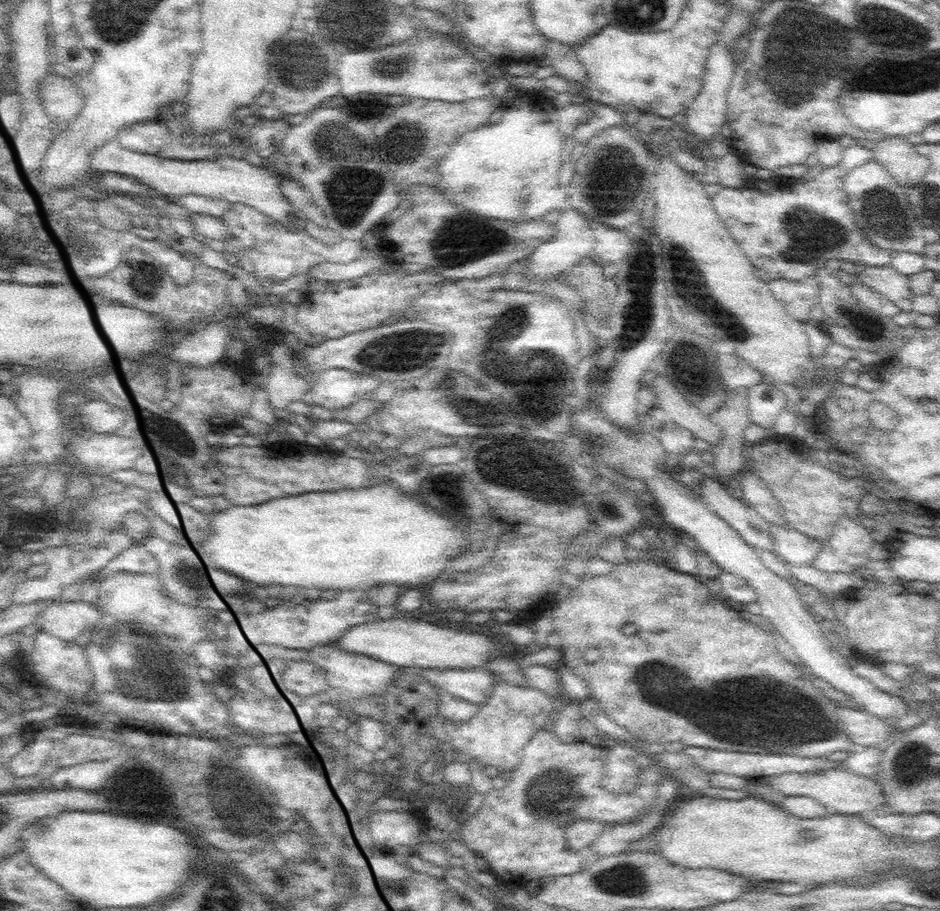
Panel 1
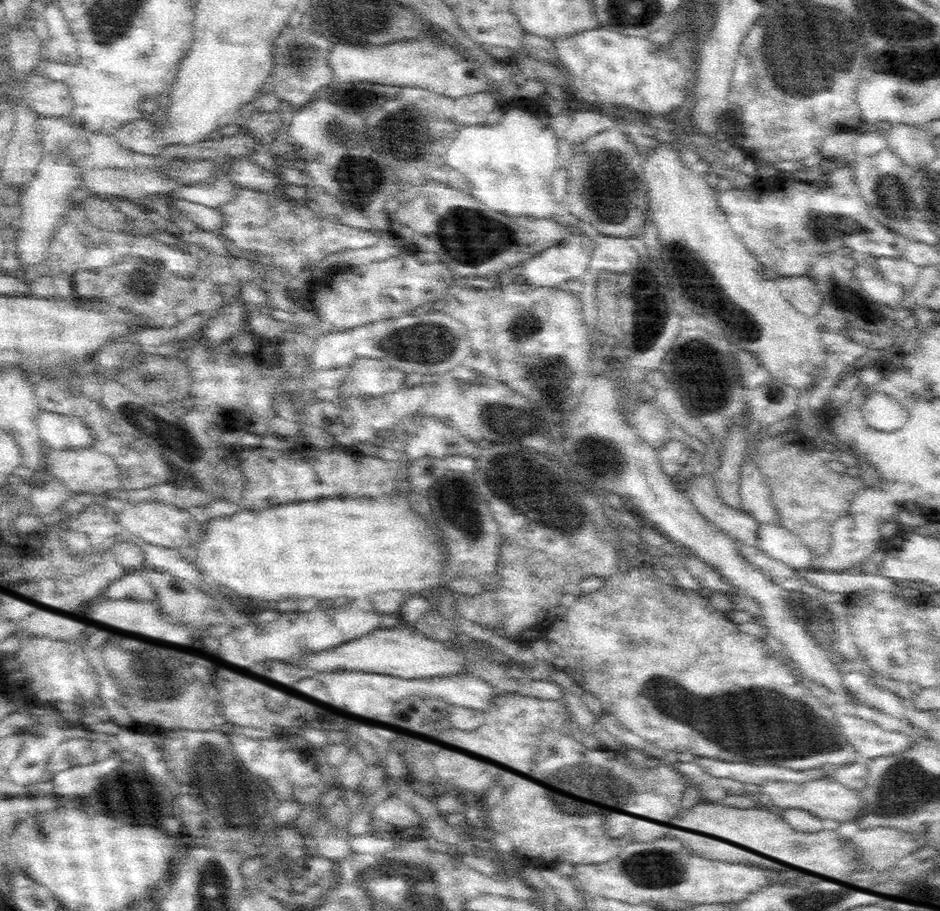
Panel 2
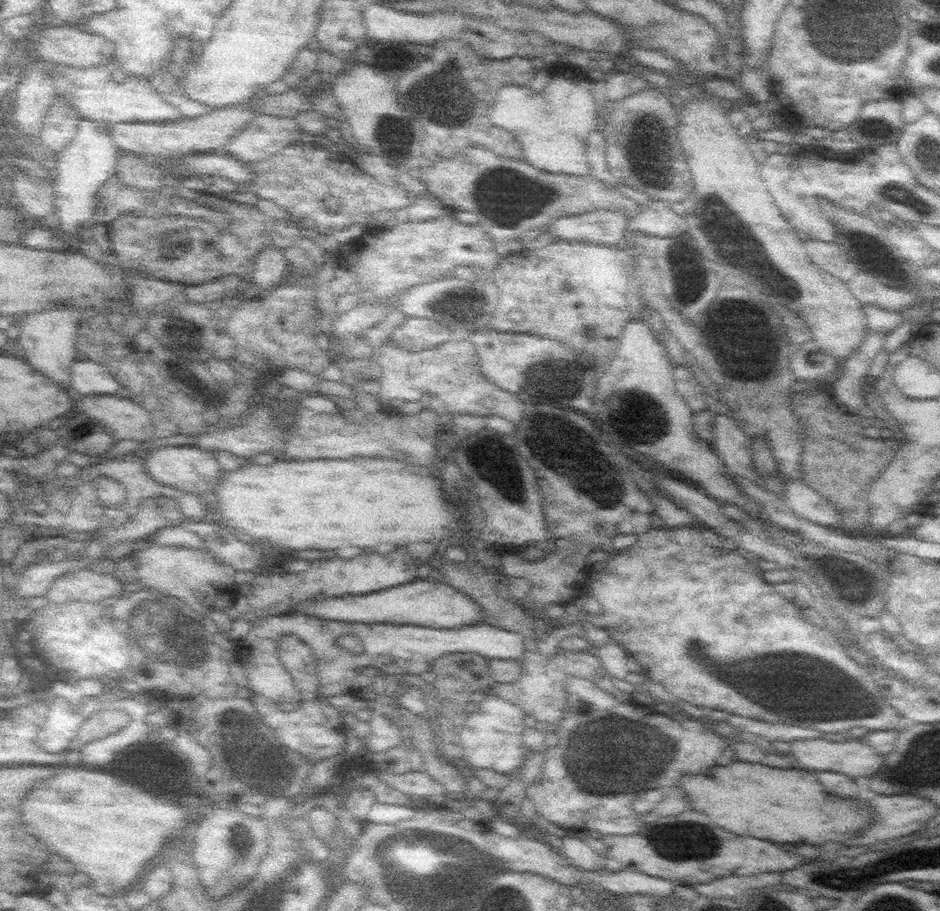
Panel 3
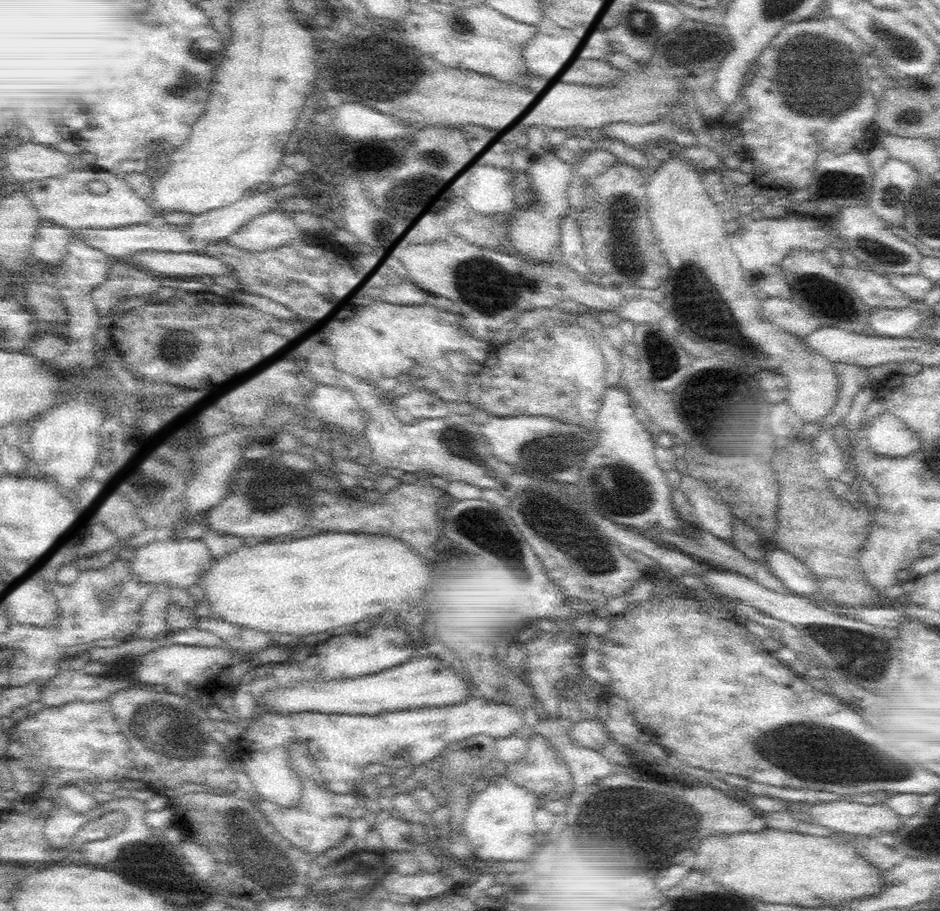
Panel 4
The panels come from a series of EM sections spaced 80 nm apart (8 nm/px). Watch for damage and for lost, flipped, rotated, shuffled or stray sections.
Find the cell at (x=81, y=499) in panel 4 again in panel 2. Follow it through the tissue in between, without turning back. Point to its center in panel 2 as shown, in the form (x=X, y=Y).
(x=61, y=431)

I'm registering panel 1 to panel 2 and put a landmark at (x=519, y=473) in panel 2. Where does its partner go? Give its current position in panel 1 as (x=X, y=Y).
(x=511, y=461)

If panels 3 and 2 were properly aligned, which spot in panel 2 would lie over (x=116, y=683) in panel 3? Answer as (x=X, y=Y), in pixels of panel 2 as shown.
(x=87, y=714)

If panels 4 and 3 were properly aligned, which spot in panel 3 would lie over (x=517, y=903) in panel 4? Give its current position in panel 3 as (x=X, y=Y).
(x=503, y=817)

